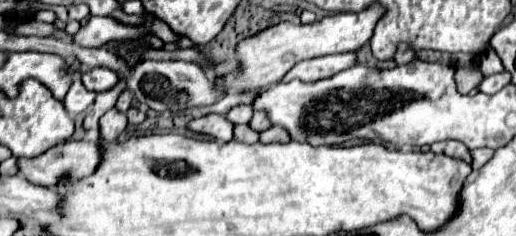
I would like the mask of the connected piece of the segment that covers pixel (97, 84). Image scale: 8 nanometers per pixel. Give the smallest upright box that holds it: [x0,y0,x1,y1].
[83,69,119,93]

